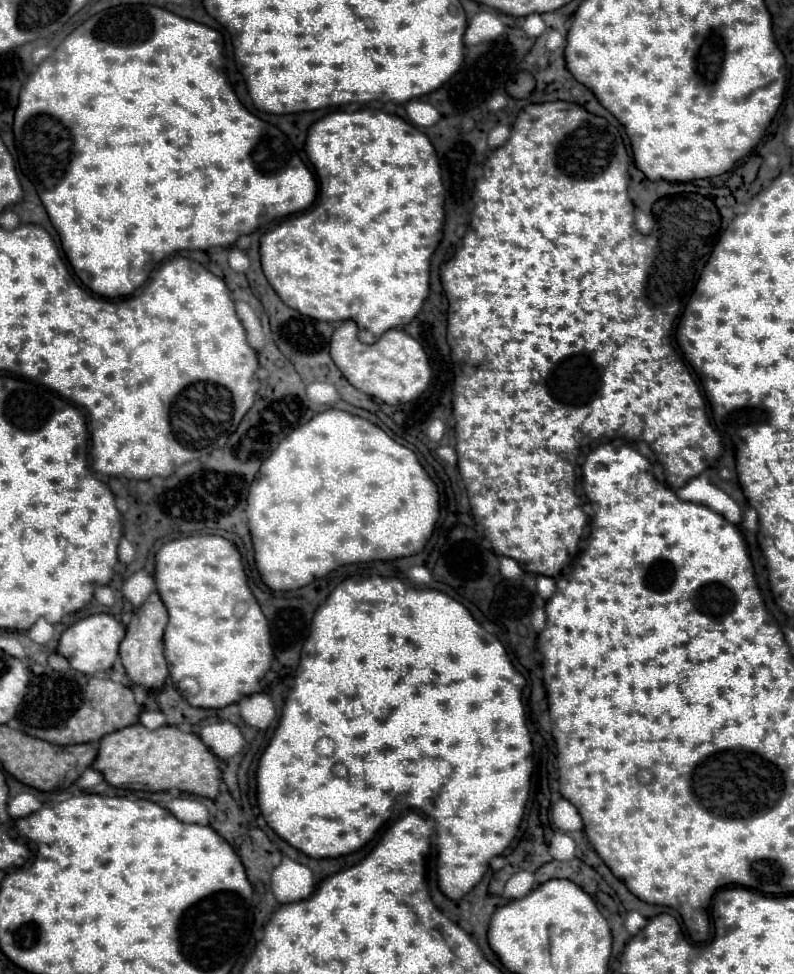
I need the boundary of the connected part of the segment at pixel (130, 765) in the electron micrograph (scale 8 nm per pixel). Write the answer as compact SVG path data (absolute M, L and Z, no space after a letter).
M135 723L115 733L105 735L99 741L97 757L91 765L103 773L105 781L119 789L141 789L141 791L169 791L179 789L199 797L219 795L219 767L217 757L201 743L201 739L179 727L145 729Z

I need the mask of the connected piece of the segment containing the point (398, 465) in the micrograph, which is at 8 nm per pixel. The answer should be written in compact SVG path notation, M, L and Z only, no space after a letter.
M329 409L329 411L317 413L305 425L293 429L277 445L277 449L261 463L261 469L257 471L257 475L249 487L245 513L247 513L247 525L249 525L251 539L253 539L253 549L255 549L255 565L257 565L257 571L259 571L263 583L275 591L293 591L293 589L309 585L313 579L325 577L327 573L335 571L341 565L399 559L399 557L409 557L409 555L417 553L419 549L423 549L427 539L431 537L435 521L439 517L439 493L437 493L435 483L425 473L425 469L419 465L419 461L411 449L395 443L383 429L379 429L377 425L373 425L367 419L355 417L355 415L339 411L339 409Z

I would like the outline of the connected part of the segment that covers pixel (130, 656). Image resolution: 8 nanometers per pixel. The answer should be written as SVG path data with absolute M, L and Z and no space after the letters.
M151 593L147 601L135 611L131 623L127 625L125 639L119 645L119 657L125 667L127 677L131 683L143 685L149 691L161 691L167 681L167 661L163 657L163 629L167 625L167 611L157 593Z

